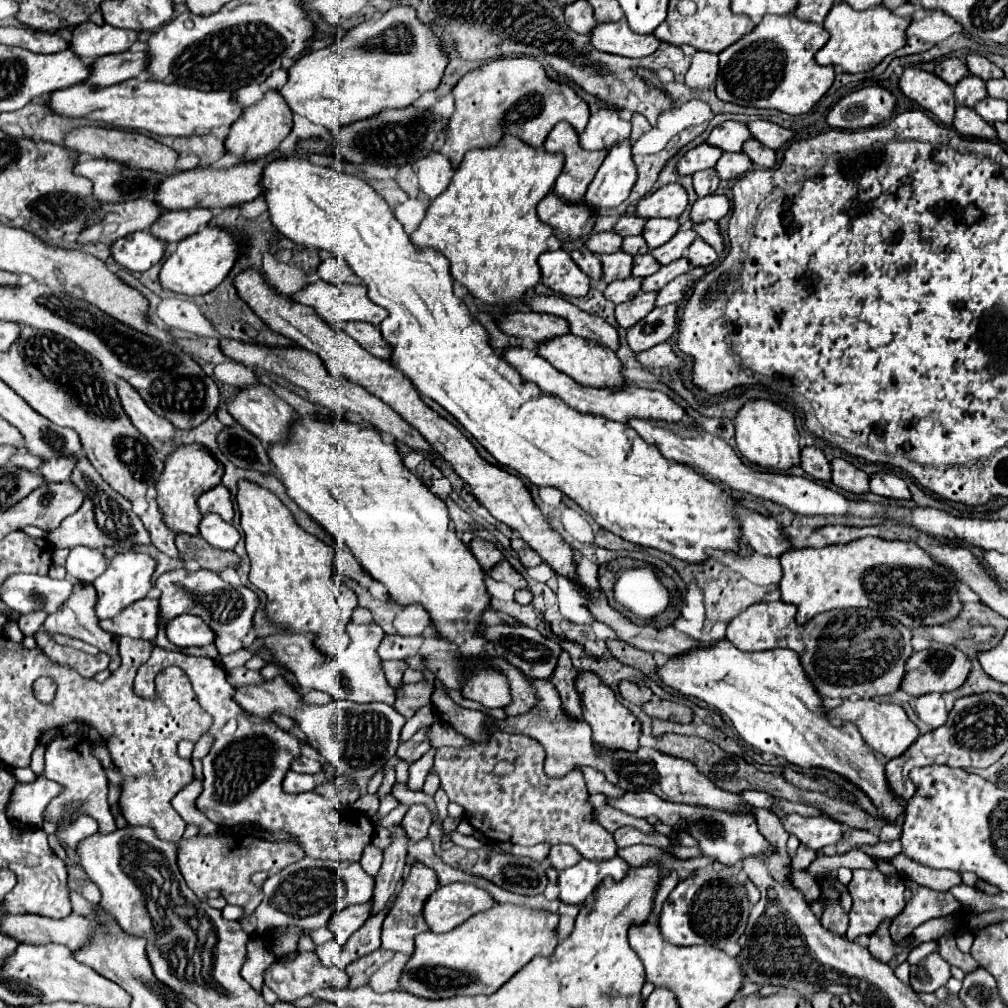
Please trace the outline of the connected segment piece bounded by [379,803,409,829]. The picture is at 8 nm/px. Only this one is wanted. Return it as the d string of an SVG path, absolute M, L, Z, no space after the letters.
M400 803L399 806L395 808L395 810L392 810L388 815L382 817L379 820L379 826L389 829L392 826L400 824L402 818L404 817L404 814L406 814L408 811L408 808L408 805Z

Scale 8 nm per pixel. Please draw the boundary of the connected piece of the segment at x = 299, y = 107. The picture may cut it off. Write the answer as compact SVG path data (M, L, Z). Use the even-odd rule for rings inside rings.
M396 6L380 18L366 20L356 28L348 30L348 34L338 38L334 44L320 50L310 50L302 58L298 58L296 64L288 70L288 84L280 90L280 94L284 96L286 104L294 114L304 116L310 122L328 128L330 132L338 132L338 128L356 120L370 118L376 112L410 106L424 92L438 88L446 66L448 54L434 30L418 20L412 6Z

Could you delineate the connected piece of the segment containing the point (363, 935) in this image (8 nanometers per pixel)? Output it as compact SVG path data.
M390 906L384 908L384 912L378 912L374 916L370 916L360 930L356 930L348 942L342 948L342 958L340 958L340 966L348 966L350 962L374 952L380 948L380 928L382 928L382 920L386 916L386 912L390 912Z

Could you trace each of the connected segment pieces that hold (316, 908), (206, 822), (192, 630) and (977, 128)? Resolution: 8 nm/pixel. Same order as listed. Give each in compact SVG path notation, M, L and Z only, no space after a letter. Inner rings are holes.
M302 858L296 864L290 864L280 874L270 876L264 882L264 900L256 908L256 912L246 918L242 928L248 934L264 932L270 926L296 926L298 930L312 932L328 924L336 906L348 906L346 902L346 878L348 884L354 884L354 904L364 904L372 898L374 878L370 878L358 862L348 862L348 874L344 874L346 862L332 862L332 860L316 860L316 858ZM358 898L358 900L356 900Z
M194 778L192 784L188 784L174 800L172 806L176 808L176 812L184 818L186 824L196 824L200 828L200 834L204 835L208 830L216 830L219 835L222 835L224 828L220 825L211 822L202 812L198 812L196 808L196 796L200 796L202 792L202 780Z
M180 614L170 620L166 628L166 636L172 644L186 648L186 646L208 646L214 642L214 632L200 620L200 616Z
M958 106L958 108L956 108L956 114L954 114L952 128L954 128L960 136L966 136L966 138L996 140L994 128L992 128L988 122L984 122L984 120L974 112L974 108Z

